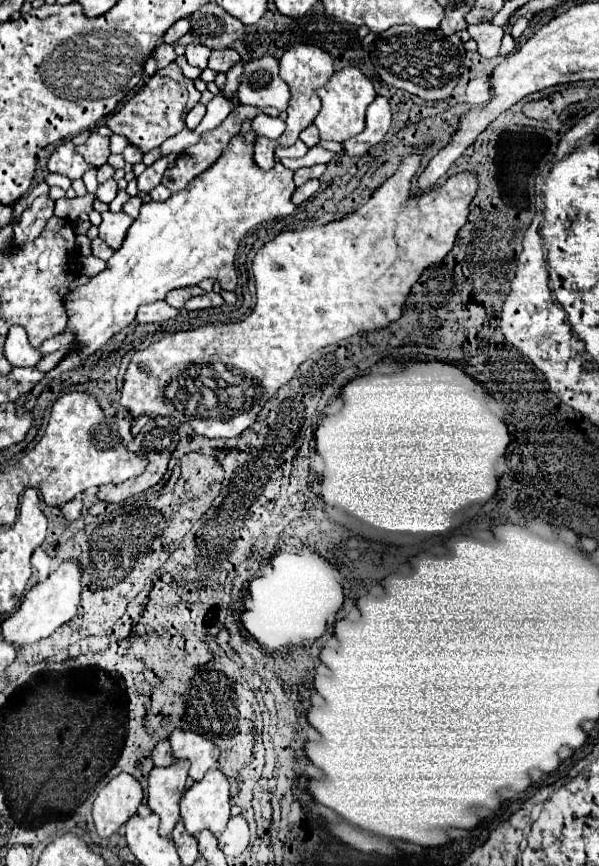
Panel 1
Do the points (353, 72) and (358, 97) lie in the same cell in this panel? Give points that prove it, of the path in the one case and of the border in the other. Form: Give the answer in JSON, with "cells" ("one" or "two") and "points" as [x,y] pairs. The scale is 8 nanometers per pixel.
{"cells":"one","points":[[366,92]]}

